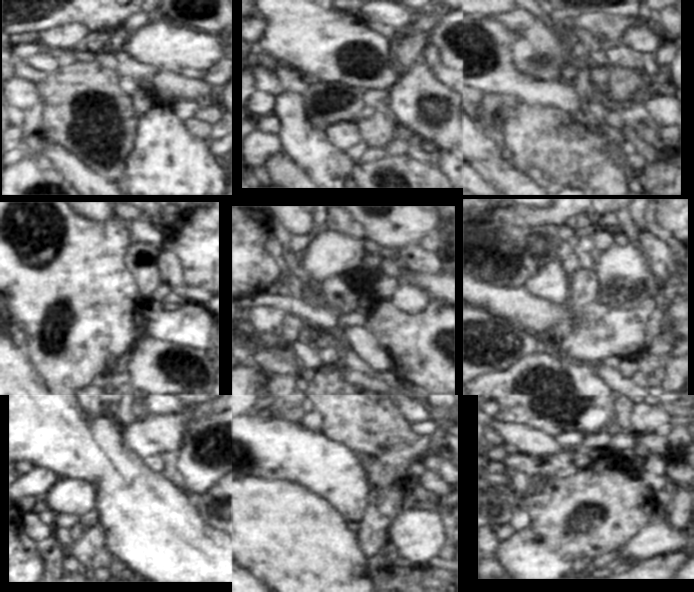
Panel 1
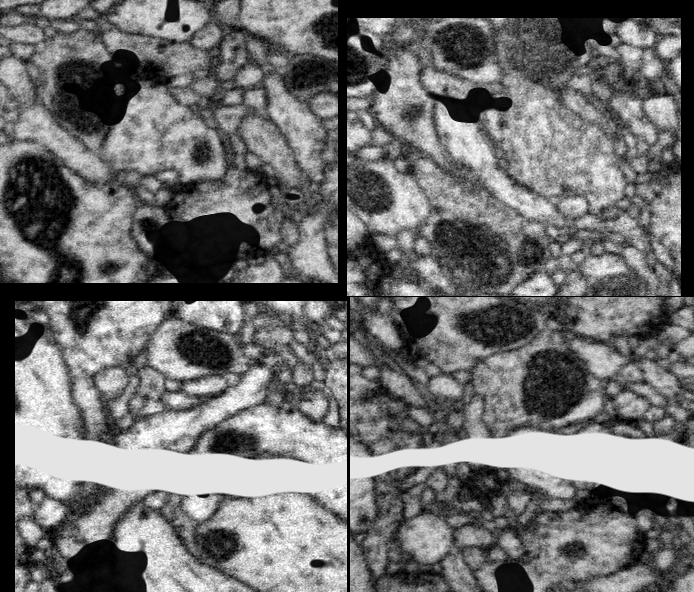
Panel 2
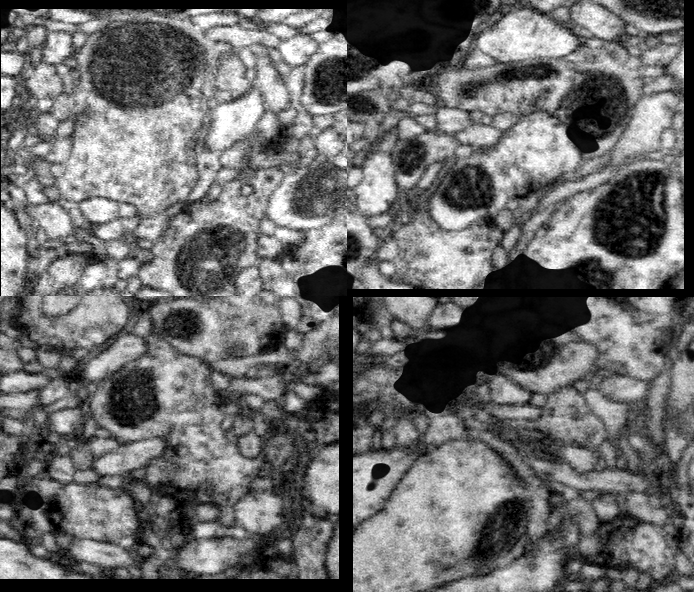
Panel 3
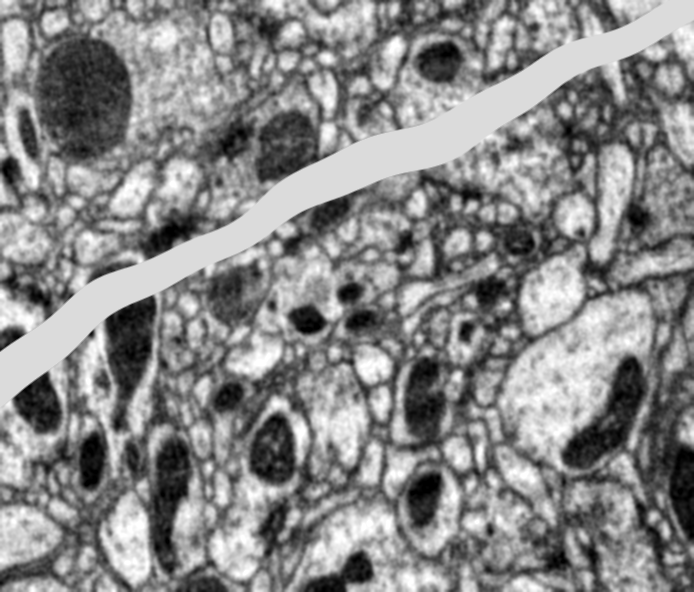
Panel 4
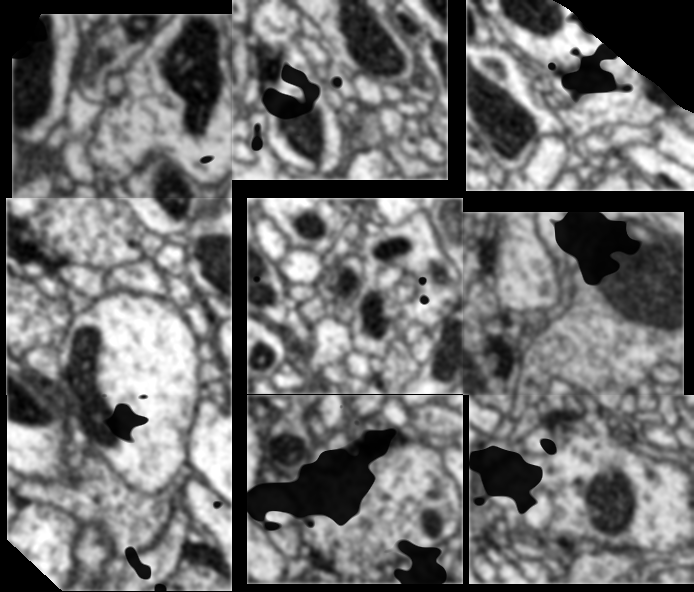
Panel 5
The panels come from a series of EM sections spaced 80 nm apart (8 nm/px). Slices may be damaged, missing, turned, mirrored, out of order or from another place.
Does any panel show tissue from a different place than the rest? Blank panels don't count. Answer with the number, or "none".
none

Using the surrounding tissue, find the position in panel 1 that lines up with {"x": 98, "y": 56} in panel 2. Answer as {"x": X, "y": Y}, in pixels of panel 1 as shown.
{"x": 107, "y": 84}

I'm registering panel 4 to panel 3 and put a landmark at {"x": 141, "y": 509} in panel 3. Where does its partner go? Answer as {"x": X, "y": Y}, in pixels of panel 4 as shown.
{"x": 564, "y": 96}

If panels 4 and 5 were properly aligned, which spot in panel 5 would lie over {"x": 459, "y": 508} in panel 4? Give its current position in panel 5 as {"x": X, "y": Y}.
{"x": 140, "y": 219}

